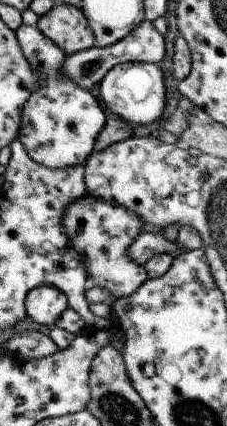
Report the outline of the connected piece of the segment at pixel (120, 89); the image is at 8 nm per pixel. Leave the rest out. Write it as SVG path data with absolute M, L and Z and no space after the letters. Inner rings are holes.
M149 62L122 63L109 71L99 83L99 97L107 107L109 114L126 122L138 125L152 125L155 119L161 117L165 107L165 87L163 73L157 65Z

